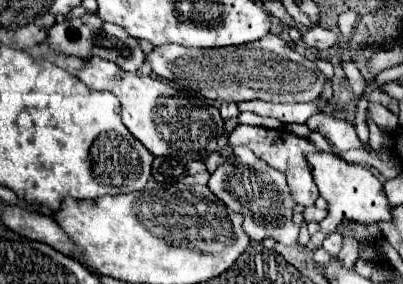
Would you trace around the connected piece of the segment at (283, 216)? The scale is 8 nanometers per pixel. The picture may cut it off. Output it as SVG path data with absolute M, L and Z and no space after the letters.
M246 146L234 148L236 162L224 162L212 172L208 188L228 204L230 210L244 214L244 230L248 232L250 240L262 242L264 238L274 238L276 242L284 246L298 246L298 232L300 226L292 222L292 206L296 204L288 190L286 192L286 178L282 172L268 168L262 160L256 160L256 156Z

